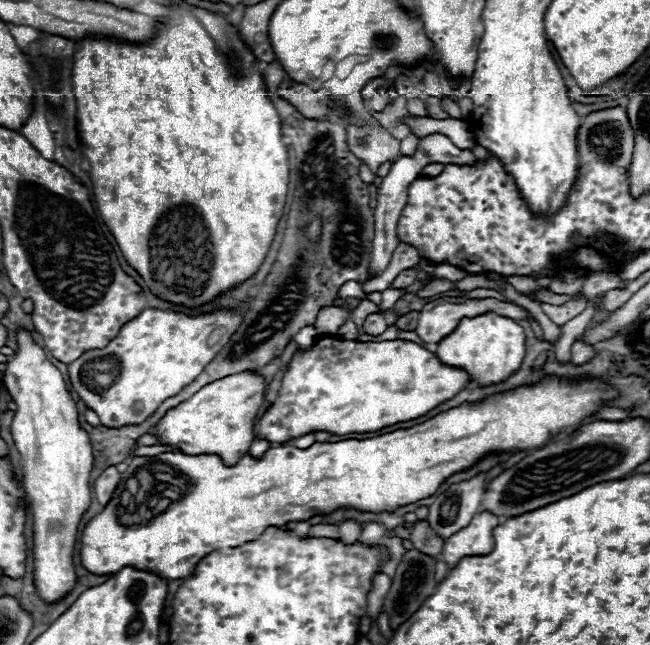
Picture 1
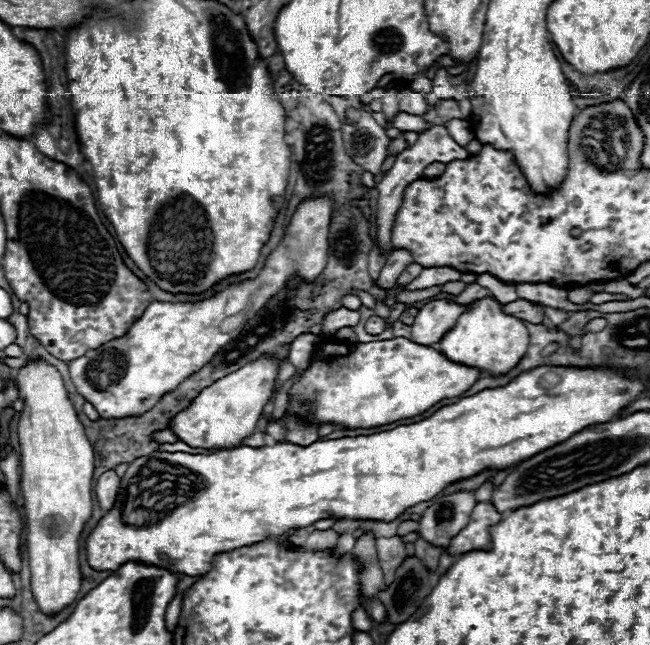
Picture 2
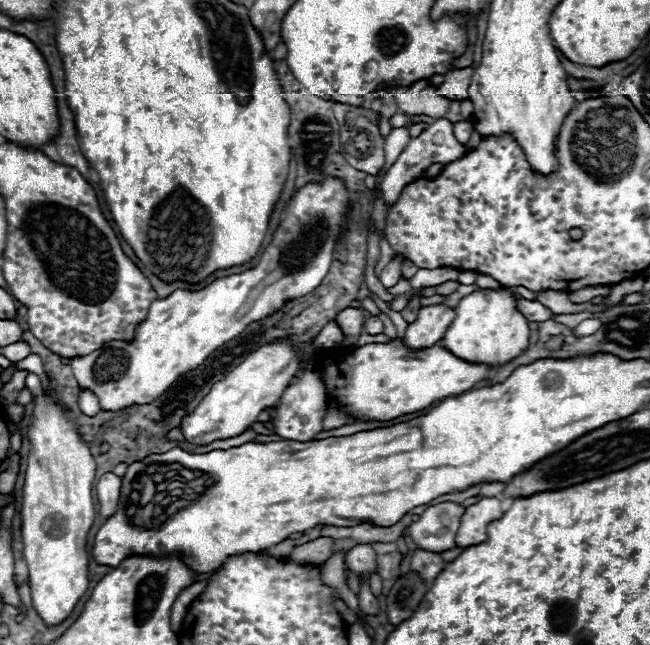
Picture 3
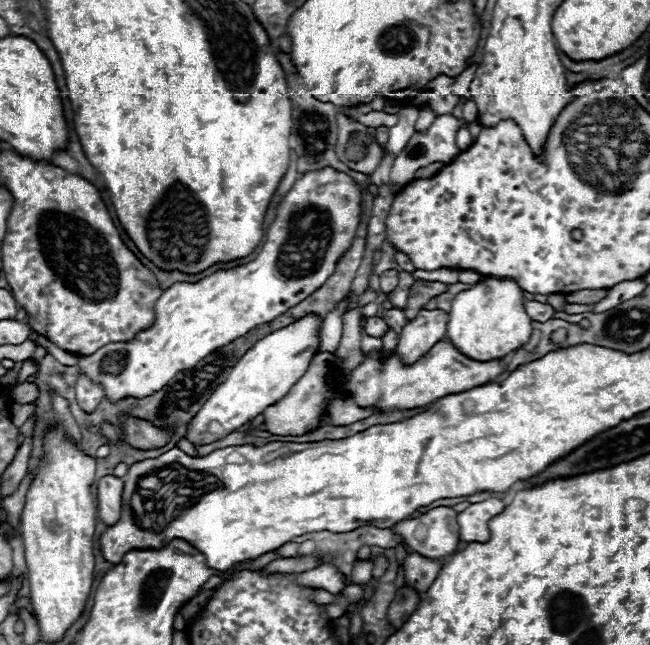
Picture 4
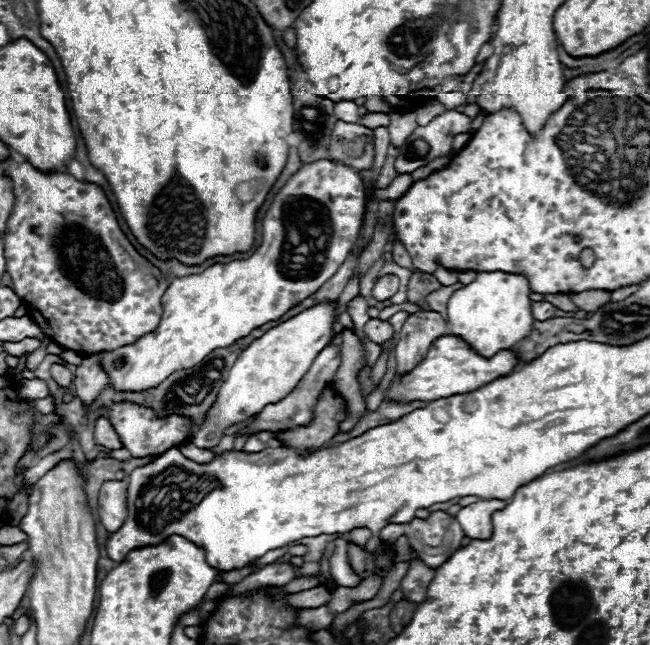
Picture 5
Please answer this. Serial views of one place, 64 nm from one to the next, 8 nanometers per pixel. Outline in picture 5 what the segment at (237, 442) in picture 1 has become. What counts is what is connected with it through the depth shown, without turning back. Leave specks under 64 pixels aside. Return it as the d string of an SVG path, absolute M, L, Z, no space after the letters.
M318 304L314 308L308 308L288 322L282 322L276 328L268 330L264 336L256 338L230 368L230 374L220 386L212 408L206 412L204 422L192 432L190 442L198 448L212 448L224 436L226 428L256 416L264 406L278 402L286 394L290 394L290 390L294 390L294 386L310 368L310 362L314 362L320 350L330 342L334 306L336 304Z

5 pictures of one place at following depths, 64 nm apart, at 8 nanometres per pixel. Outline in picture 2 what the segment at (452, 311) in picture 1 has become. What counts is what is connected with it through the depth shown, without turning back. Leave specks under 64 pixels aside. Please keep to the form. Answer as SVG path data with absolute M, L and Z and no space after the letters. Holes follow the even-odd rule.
M446 300L428 302L420 308L414 324L412 324L412 342L430 346L440 342L446 332L450 332L458 320L458 316L466 310L460 304L446 304ZM516 300L516 302L512 302L512 304L506 304L506 306L502 306L502 310L504 310L506 314L516 316L516 318L520 318L520 320L526 320L526 322L530 322L530 324L540 324L540 322L542 322L542 314L544 314L542 308L536 308L536 306L528 304L526 300Z

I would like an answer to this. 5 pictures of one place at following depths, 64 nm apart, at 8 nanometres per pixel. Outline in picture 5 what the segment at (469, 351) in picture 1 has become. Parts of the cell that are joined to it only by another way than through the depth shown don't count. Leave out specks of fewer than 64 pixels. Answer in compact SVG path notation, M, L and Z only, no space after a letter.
M478 272L476 280L456 290L448 302L450 334L460 336L476 354L492 358L502 350L514 348L532 330L534 316L530 312L528 280L518 274Z

